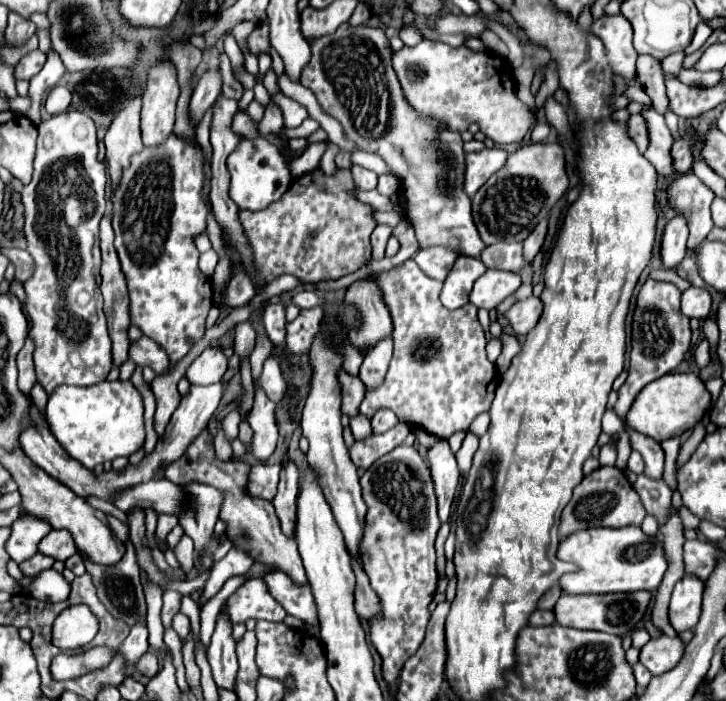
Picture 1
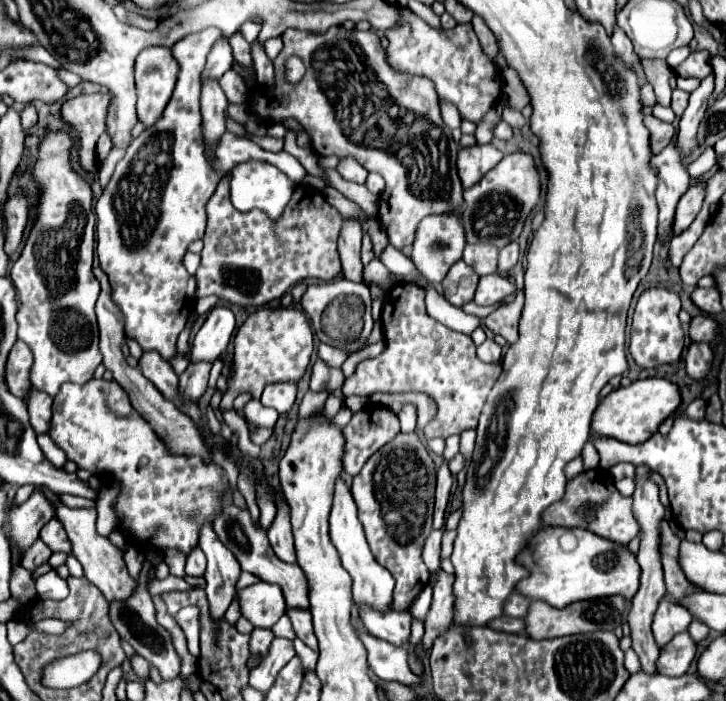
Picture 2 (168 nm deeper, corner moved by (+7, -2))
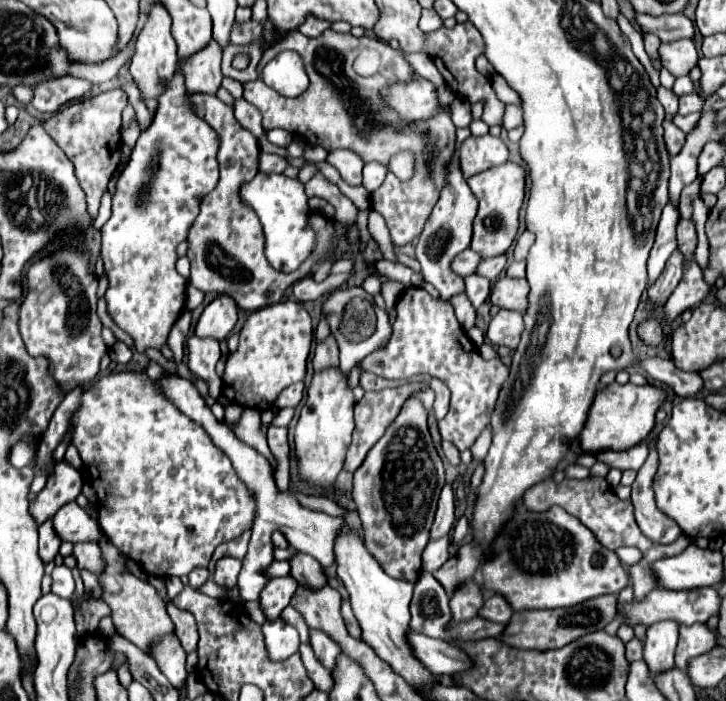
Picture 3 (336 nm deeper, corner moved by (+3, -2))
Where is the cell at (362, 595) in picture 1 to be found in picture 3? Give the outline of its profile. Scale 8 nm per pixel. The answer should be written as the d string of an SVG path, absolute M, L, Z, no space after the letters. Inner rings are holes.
M409 630L407 642L413 648L415 658L433 674L453 676L455 672L469 668L469 658L459 648L445 640L435 640L425 634Z

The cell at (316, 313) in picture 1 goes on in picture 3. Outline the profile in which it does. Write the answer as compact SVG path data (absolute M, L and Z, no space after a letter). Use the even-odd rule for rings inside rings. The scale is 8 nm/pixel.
M279 302L273 306L265 306L261 310L255 310L249 314L245 320L241 334L239 334L239 348L235 354L231 354L225 362L225 376L223 376L223 396L229 398L231 404L247 406L247 408L257 408L265 410L271 408L273 400L277 398L277 392L283 388L301 382L307 372L307 356L311 352L311 342L313 342L313 324L311 316L299 302Z

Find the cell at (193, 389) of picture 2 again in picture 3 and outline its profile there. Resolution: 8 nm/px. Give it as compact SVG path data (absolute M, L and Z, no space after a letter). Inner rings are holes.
M191 336L187 340L187 356L187 366L193 374L215 374L215 366L221 358L221 348L219 342Z

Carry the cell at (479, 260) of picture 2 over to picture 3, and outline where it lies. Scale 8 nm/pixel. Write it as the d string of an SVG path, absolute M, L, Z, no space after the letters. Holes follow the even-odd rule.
M467 248L465 252L461 252L461 256L457 256L457 258L453 260L453 270L455 270L459 276L475 274L481 260L483 260L483 256L481 256L479 252L473 252L471 248Z

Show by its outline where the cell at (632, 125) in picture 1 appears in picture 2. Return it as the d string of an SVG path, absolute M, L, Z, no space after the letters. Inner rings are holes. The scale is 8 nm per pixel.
M653 114L645 116L645 124L647 124L649 132L651 132L651 150L653 150L653 154L661 152L669 142L673 142L673 138L677 134L677 130L675 130L673 124L661 122Z

